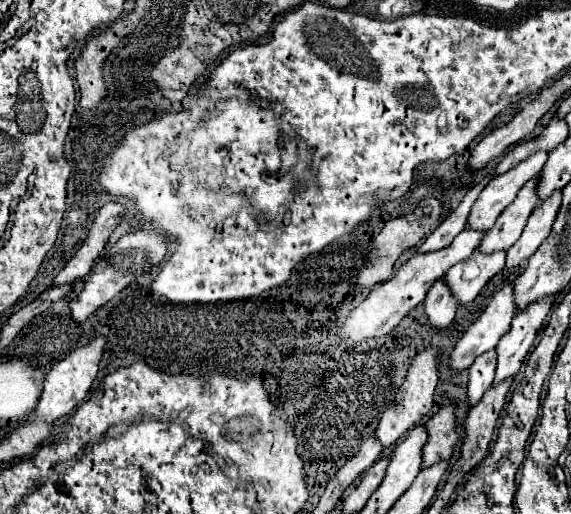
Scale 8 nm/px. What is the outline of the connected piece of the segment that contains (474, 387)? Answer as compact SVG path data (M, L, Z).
M494 350L484 352L482 356L478 356L474 360L474 364L468 370L470 380L468 380L468 390L466 390L466 402L470 406L478 404L480 398L484 396L484 392L492 386L494 370L496 370L496 352Z

